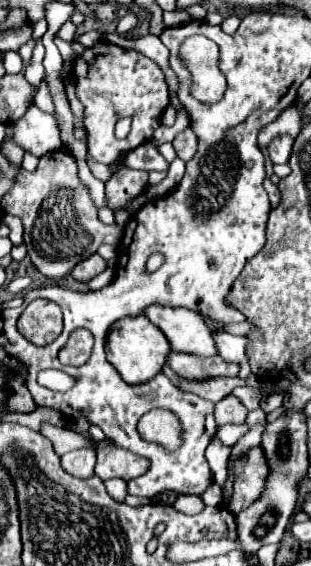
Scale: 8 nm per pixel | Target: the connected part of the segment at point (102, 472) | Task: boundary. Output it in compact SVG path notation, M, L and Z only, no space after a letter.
M80 433L82 437L90 439L96 447L96 475L100 479L114 479L120 477L124 481L130 481L138 475L146 473L146 467L150 467L150 463L146 463L146 459L142 459L140 455L134 455L132 451L126 451L122 447L118 447L116 443L110 443L110 439L102 439L102 441L94 441L90 437L90 433Z

